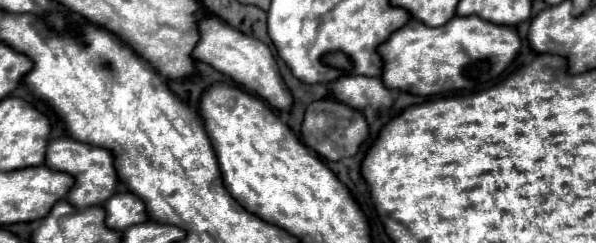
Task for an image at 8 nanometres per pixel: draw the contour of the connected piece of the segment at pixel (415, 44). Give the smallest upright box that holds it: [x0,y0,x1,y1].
[377,16,521,96]

